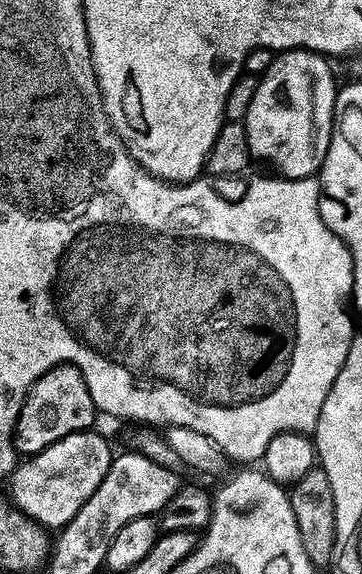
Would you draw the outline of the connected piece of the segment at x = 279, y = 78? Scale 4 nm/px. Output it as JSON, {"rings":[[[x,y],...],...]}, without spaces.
{"rings":[[[291,48],[280,54],[283,55],[281,55],[280,58],[268,68],[267,75],[262,75],[259,87],[257,88],[257,97],[253,99],[253,108],[249,108],[249,116],[247,117],[245,125],[247,127],[249,148],[251,149],[252,155],[254,155],[258,161],[260,158],[261,161],[268,162],[268,164],[271,166],[276,166],[276,168],[279,169],[276,171],[278,171],[282,177],[296,182],[302,178],[314,178],[323,169],[323,165],[327,159],[327,153],[331,147],[331,138],[333,135],[335,135],[335,120],[337,117],[337,107],[339,104],[340,87],[338,85],[335,86],[335,74],[333,71],[331,71],[330,66],[332,63],[328,61],[324,55],[312,54],[311,51],[302,48]]]}

